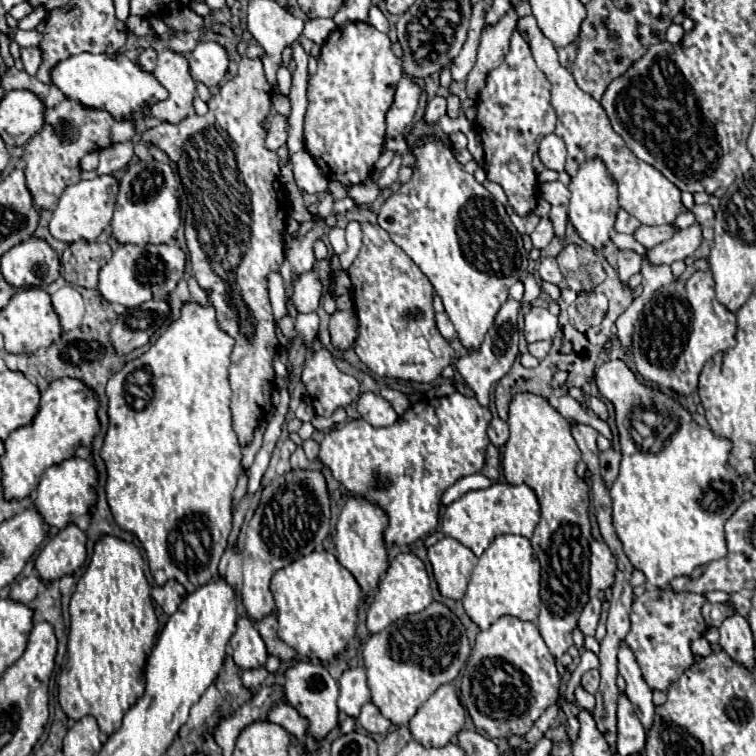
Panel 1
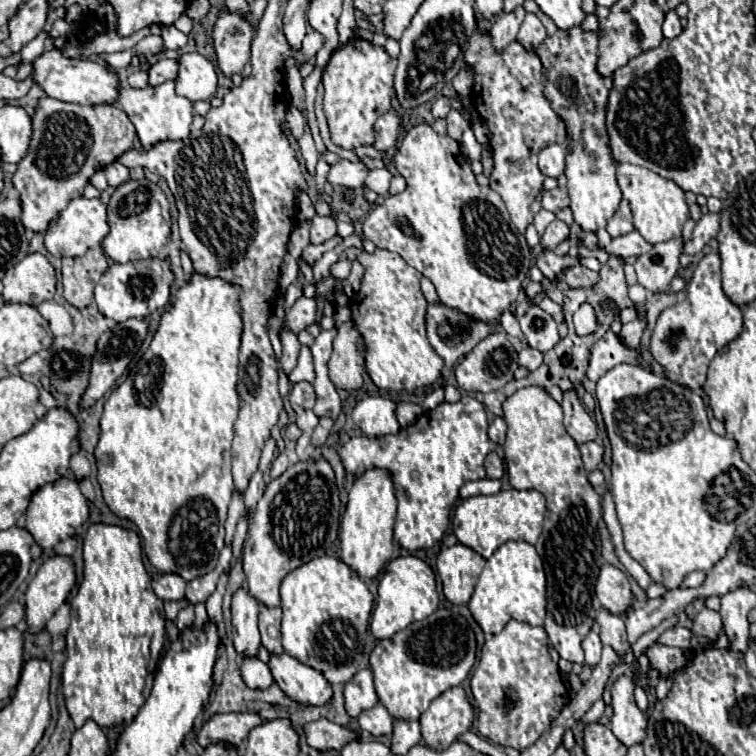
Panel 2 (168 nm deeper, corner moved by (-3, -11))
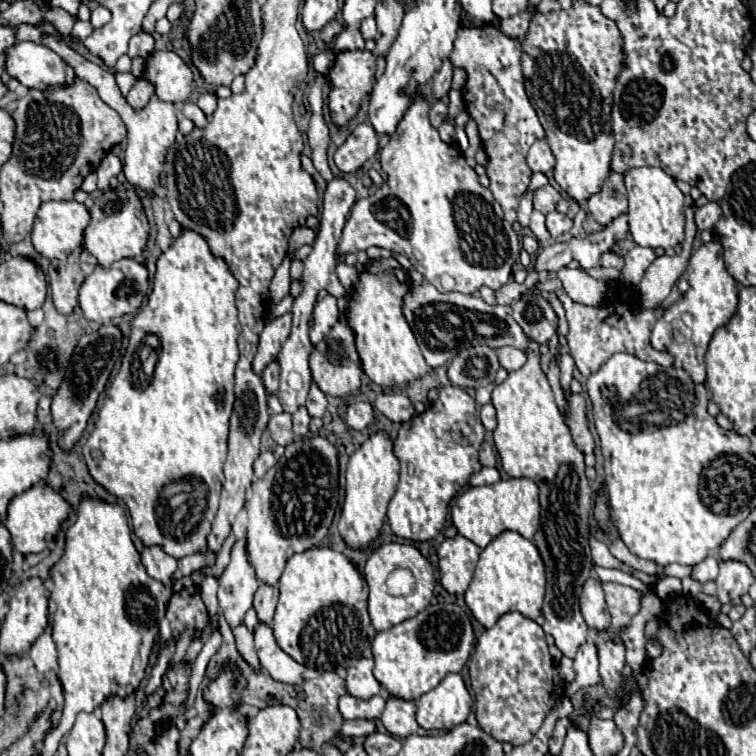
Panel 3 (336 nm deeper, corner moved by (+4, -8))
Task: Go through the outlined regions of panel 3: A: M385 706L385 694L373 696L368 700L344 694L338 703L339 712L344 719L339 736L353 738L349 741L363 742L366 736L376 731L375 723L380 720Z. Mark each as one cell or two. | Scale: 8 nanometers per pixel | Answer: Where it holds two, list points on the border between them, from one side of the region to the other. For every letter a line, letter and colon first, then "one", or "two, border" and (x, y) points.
A: two, border (376, 720), (355, 718), (344, 721)

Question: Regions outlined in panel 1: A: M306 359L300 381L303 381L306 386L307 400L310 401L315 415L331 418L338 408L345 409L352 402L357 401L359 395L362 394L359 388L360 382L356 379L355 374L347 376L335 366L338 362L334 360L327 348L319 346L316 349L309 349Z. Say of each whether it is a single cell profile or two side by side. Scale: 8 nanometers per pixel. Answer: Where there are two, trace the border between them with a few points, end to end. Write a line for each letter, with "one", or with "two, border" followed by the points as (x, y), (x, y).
A: one

